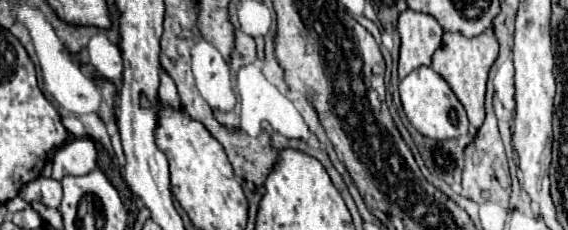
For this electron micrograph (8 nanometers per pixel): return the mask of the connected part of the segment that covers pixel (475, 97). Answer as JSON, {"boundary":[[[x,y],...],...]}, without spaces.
{"boundary":[[[445,33],[443,35],[443,45],[439,51],[433,55],[431,67],[449,83],[457,99],[463,103],[469,123],[473,129],[479,129],[485,119],[485,83],[487,83],[487,73],[491,65],[495,63],[499,55],[499,43],[495,37],[489,37],[487,33],[481,33],[479,37],[467,39],[459,33]]]}

